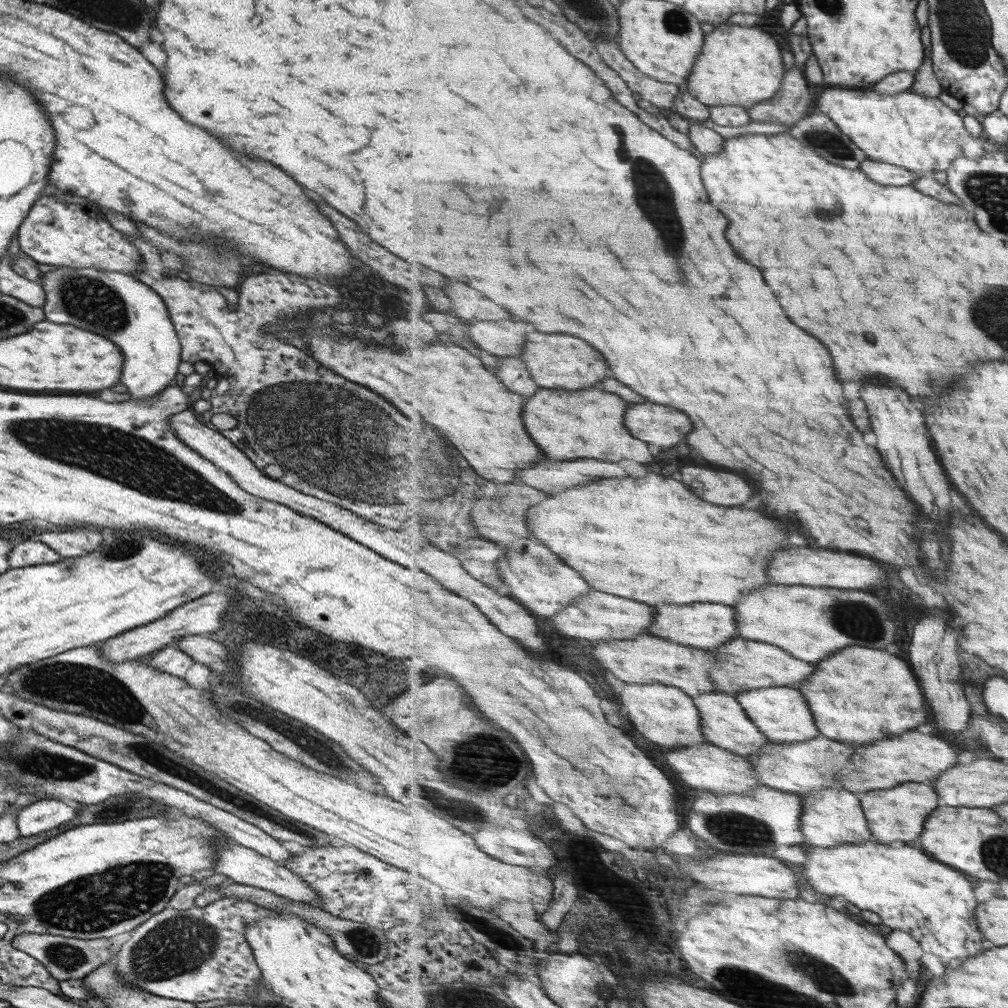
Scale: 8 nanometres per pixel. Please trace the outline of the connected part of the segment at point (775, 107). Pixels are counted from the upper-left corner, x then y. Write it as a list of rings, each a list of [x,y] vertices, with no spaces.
[[[805,66],[788,69],[782,88],[776,96],[748,108],[752,120],[770,120],[792,128],[811,114],[816,105],[817,94],[811,92],[804,69]]]

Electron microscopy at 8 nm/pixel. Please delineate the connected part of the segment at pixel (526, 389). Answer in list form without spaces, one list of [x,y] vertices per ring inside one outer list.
[[[521,356],[500,357],[493,370],[501,382],[504,382],[514,393],[522,394],[526,398],[534,396],[540,389]]]

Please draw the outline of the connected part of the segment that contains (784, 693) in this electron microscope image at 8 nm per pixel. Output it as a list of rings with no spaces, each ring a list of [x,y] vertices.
[[[773,686],[757,688],[737,694],[739,702],[748,712],[749,718],[770,738],[771,742],[785,744],[805,742],[819,737],[822,732],[815,724],[813,712],[807,704],[807,698],[801,690],[793,687]]]

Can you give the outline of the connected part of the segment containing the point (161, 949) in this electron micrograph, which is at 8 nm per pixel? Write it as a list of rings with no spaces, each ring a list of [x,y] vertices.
[[[217,897],[209,898],[209,903],[201,908],[191,906],[187,910],[175,910],[166,907],[131,931],[129,939],[123,942],[115,955],[116,973],[124,983],[163,998],[191,1003],[221,998],[221,1000],[239,1000],[242,1003],[253,1004],[250,996],[256,990],[261,978],[243,931],[247,925],[265,917],[273,917],[277,913],[279,911],[255,906],[253,902]]]

